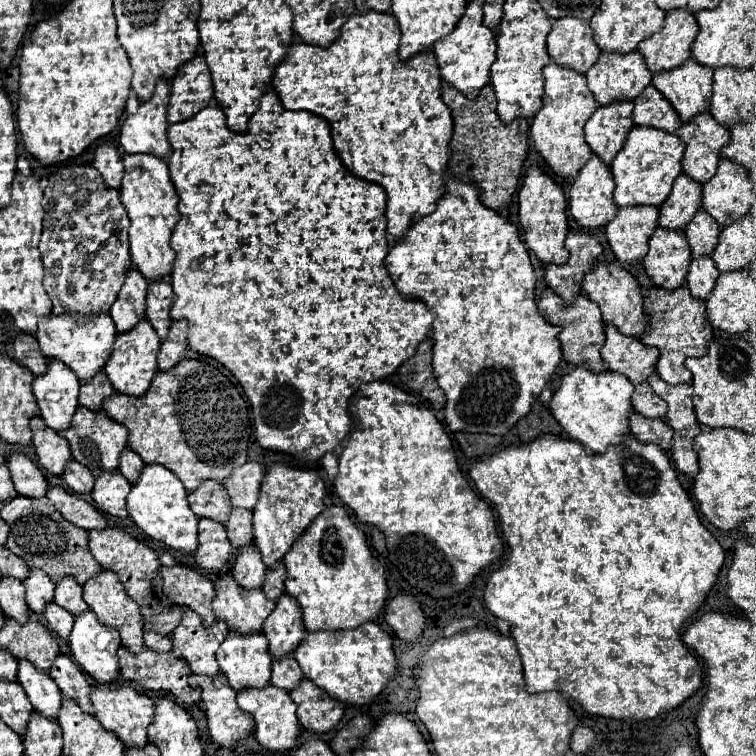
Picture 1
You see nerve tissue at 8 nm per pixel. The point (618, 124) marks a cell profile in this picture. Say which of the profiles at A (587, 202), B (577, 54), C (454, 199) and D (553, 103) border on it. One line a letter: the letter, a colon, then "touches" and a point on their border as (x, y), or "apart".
A: touches (601, 159)
B: apart
C: apart
D: touches (584, 130)

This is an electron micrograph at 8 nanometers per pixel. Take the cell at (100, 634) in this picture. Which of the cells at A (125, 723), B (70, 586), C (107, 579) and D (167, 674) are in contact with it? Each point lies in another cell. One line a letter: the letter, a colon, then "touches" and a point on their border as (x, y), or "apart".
A: touches (107, 682)
B: touches (81, 612)
C: touches (106, 624)
D: touches (118, 659)

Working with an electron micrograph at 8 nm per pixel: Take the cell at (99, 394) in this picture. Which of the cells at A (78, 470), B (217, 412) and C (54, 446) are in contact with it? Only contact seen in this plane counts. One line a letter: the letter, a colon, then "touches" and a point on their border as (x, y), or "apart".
A: apart
B: touches (105, 398)
C: apart

